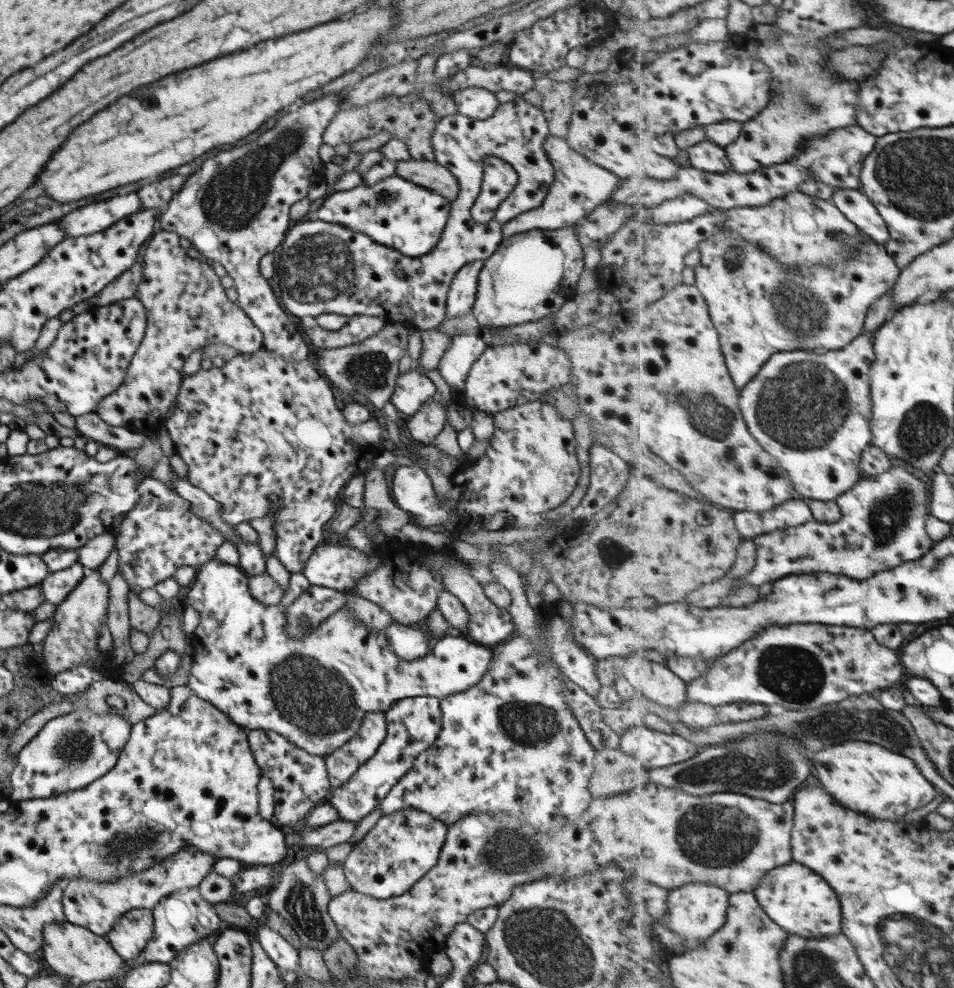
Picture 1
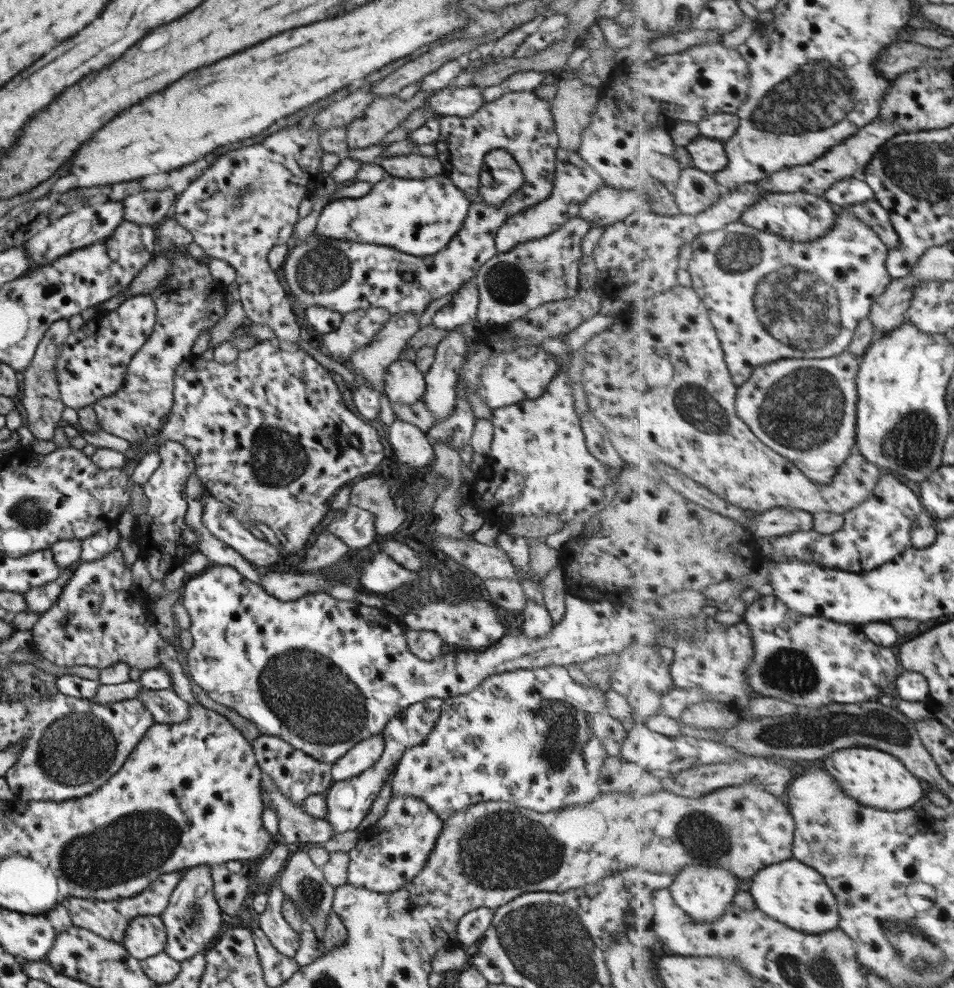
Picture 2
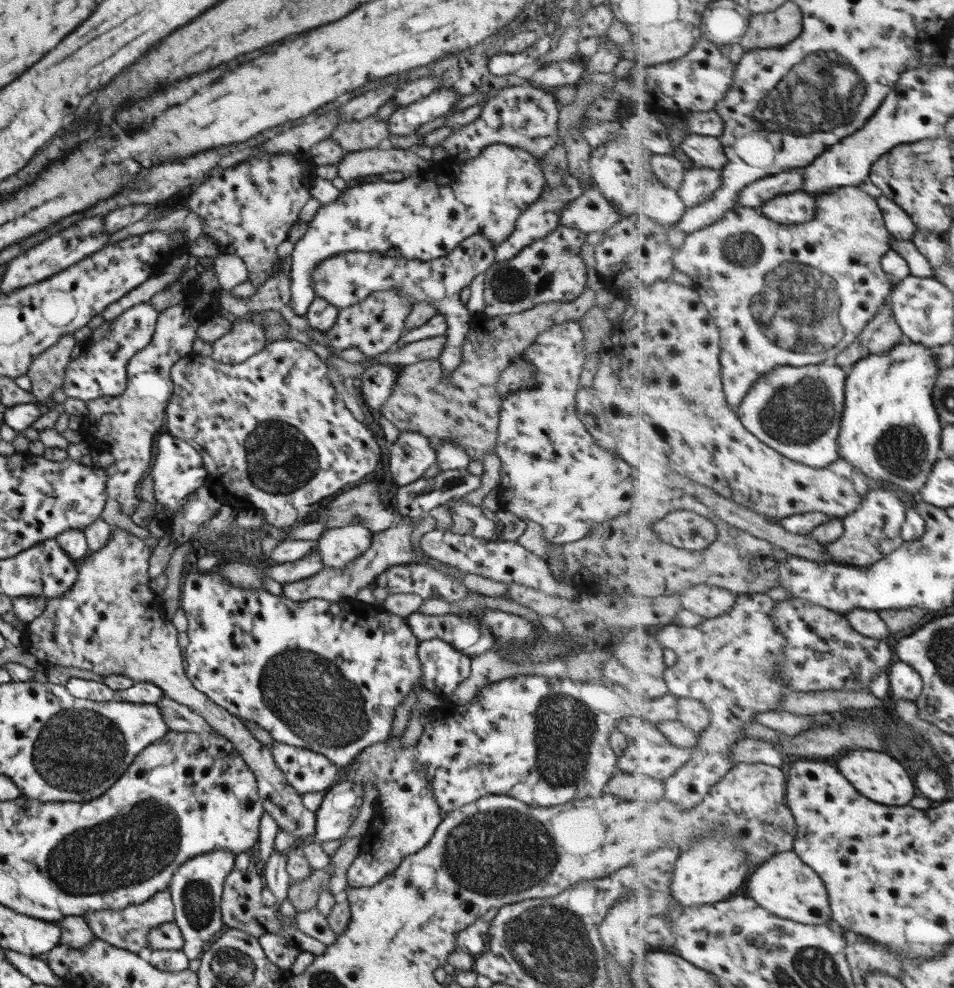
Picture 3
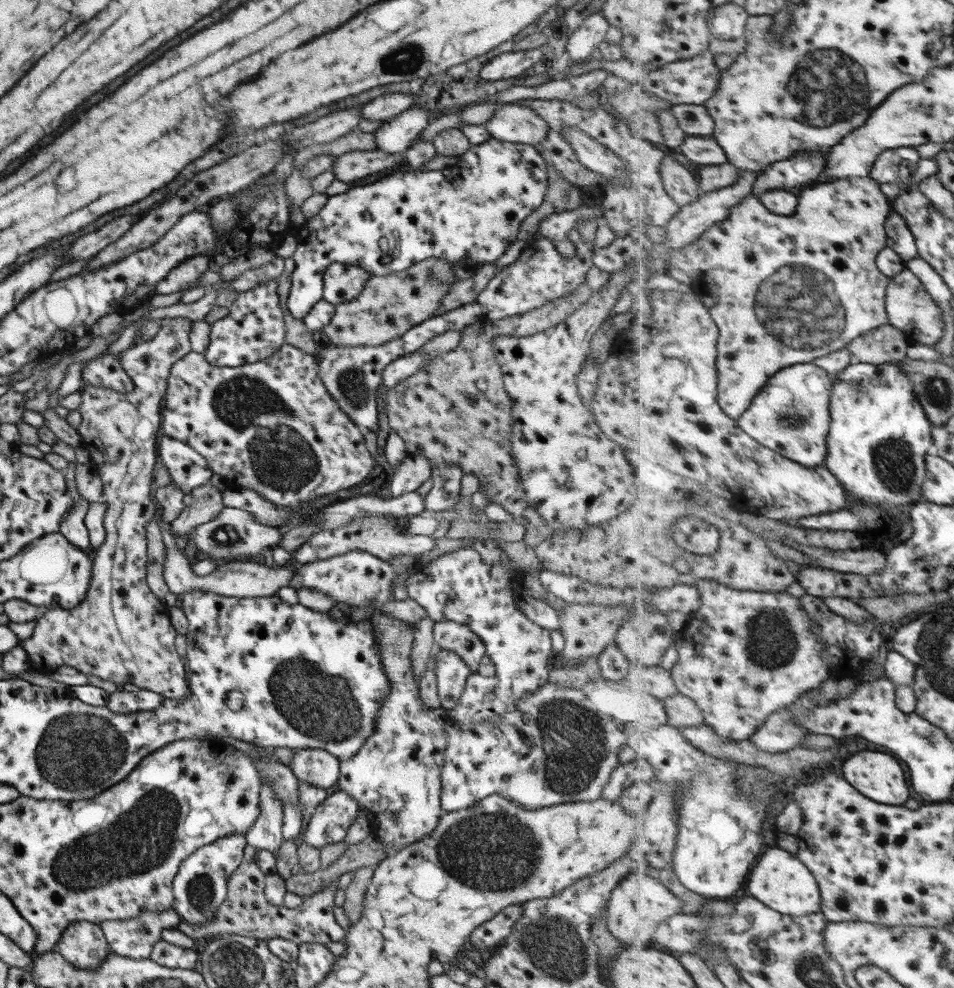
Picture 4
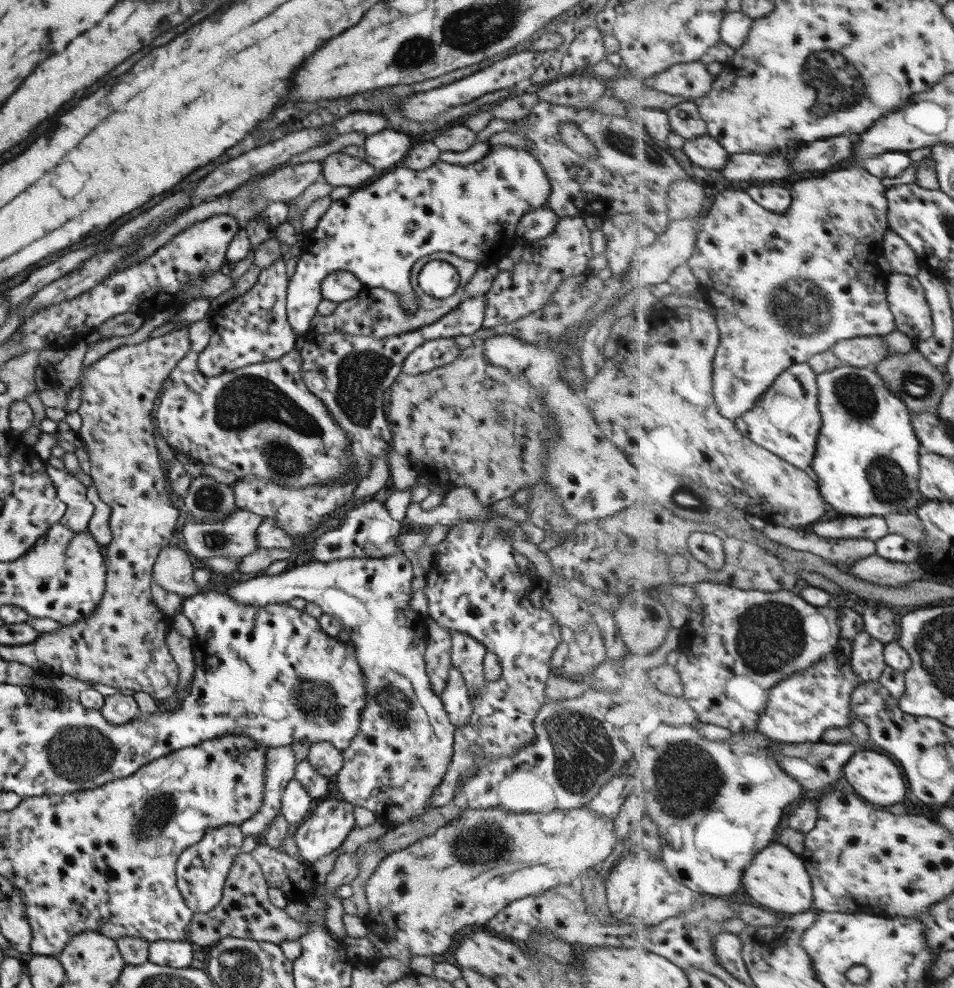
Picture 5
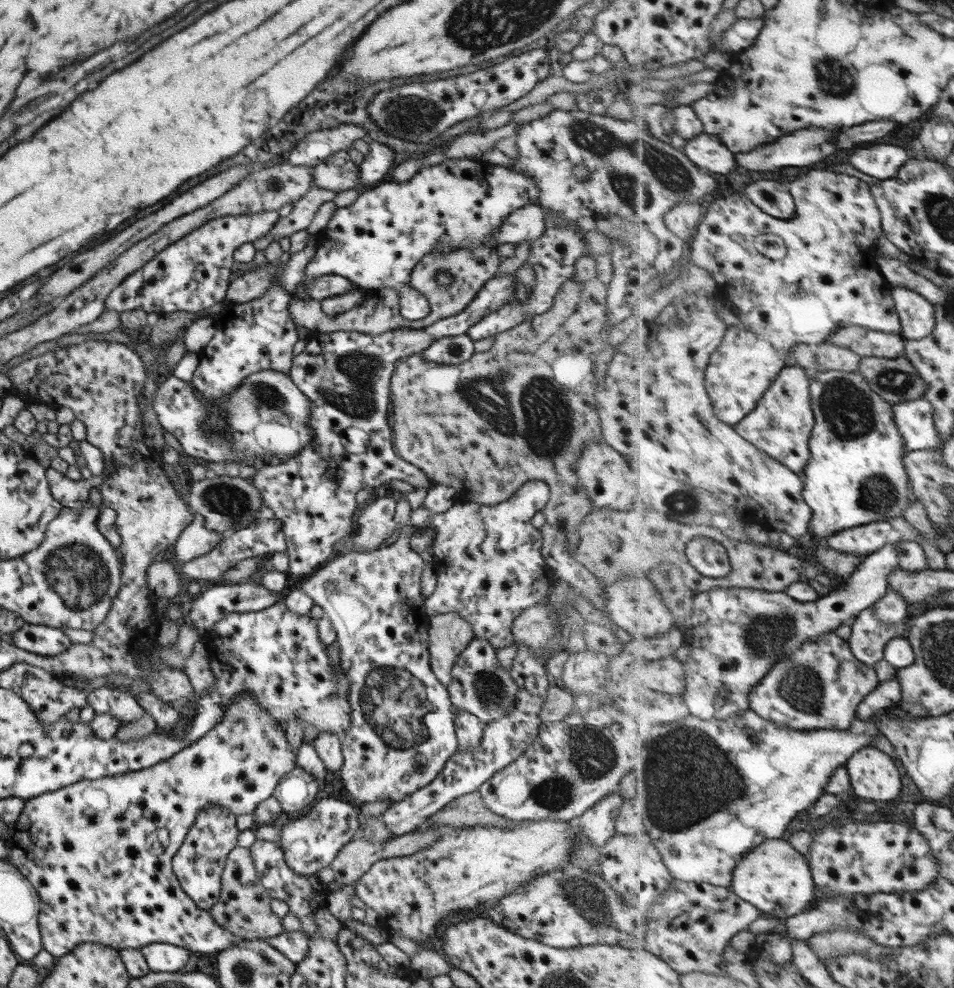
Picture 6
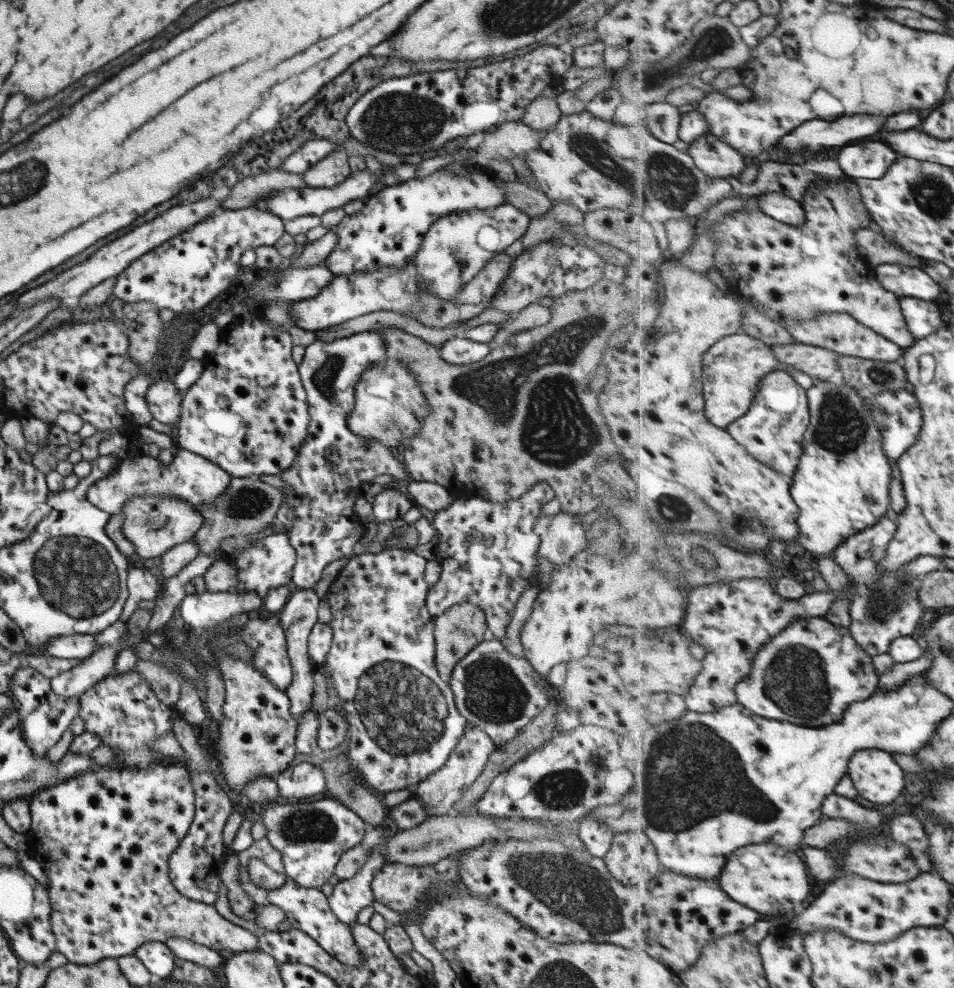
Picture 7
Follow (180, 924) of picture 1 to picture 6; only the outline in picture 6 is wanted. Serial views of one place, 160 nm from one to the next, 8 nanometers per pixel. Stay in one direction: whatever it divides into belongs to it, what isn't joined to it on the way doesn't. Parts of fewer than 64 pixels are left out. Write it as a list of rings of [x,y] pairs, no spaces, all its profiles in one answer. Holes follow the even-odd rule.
[[[208,804],[195,817],[182,845],[170,859],[173,874],[181,890],[203,910],[213,906],[219,898],[220,876],[227,853],[237,847],[238,830],[234,816],[218,804]]]

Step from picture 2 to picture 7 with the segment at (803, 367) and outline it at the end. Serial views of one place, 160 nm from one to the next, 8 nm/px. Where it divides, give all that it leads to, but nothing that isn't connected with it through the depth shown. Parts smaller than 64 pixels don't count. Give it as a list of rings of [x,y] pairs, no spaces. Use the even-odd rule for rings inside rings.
[[[778,369],[762,380],[761,389],[747,414],[726,429],[755,458],[791,479],[798,469],[804,451],[804,438],[811,421],[808,390],[796,378],[791,378],[786,371]]]

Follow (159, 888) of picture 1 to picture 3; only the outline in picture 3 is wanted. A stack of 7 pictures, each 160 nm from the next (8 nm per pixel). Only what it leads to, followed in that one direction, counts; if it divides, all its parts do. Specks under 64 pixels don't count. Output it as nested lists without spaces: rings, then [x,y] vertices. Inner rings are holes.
[[[163,889],[141,904],[129,905],[121,910],[89,912],[82,917],[83,920],[86,920],[87,926],[95,938],[115,948],[128,950],[137,955],[141,948],[146,947],[146,934],[150,928],[173,920],[173,909],[169,891]]]

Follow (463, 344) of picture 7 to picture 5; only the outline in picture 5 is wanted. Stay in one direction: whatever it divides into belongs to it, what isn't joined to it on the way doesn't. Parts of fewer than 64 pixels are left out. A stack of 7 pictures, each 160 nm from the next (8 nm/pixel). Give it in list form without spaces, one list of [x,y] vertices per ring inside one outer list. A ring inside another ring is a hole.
[[[437,338],[421,344],[403,359],[400,372],[419,374],[450,363],[461,353],[461,350],[455,345],[454,339]]]

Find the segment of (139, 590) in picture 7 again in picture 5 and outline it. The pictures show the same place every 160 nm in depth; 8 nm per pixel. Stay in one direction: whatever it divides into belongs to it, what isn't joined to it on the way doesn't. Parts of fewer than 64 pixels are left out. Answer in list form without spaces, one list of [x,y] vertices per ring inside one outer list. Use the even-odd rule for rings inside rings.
[[[172,542],[157,553],[152,564],[152,578],[167,592],[182,598],[208,591],[225,592],[227,588],[237,582],[237,580],[227,580],[225,575],[213,575],[213,578],[203,586],[197,586],[197,583],[192,579],[194,566],[195,560]]]

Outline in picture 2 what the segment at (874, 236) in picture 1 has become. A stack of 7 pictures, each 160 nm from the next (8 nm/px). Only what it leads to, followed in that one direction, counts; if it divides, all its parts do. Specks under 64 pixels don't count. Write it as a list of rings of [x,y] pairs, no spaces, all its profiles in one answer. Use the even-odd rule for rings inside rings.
[[[876,199],[863,204],[850,205],[850,208],[859,219],[863,219],[863,223],[871,224],[871,227],[879,232],[879,237],[887,247],[901,248],[901,237],[893,227],[890,212]]]

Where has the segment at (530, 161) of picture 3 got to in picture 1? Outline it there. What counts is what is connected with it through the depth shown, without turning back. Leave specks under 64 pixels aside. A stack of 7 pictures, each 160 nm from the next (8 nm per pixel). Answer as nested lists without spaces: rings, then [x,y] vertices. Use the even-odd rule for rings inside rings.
[[[495,156],[484,157],[481,170],[479,194],[470,208],[470,216],[478,224],[486,224],[498,204],[511,192],[517,178],[511,165]],[[389,175],[374,185],[361,182],[349,190],[329,191],[317,210],[317,218],[327,224],[345,226],[347,230],[365,234],[376,244],[415,258],[427,254],[439,242],[449,210],[451,202],[433,190],[417,186],[397,175]]]

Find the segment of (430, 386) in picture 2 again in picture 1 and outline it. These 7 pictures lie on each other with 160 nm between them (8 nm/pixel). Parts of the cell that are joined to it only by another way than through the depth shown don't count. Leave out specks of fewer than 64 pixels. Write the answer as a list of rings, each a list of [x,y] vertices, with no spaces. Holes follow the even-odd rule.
[[[432,396],[430,400],[424,402],[405,423],[411,438],[419,445],[430,444],[445,422],[446,410],[441,405],[441,401],[435,401],[435,397]]]

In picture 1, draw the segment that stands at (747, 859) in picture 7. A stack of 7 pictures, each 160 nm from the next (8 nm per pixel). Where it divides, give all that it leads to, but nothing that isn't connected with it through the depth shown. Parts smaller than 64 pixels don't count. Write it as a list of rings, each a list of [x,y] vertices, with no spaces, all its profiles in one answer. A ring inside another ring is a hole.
[[[793,861],[771,870],[754,893],[766,913],[790,934],[819,939],[842,933],[843,911],[838,894],[826,878],[803,863]]]

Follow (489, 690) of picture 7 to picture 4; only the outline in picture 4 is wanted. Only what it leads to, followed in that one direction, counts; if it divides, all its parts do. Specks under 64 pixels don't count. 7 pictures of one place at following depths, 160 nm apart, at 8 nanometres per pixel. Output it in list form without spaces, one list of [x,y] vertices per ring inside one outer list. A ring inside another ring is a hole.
[[[453,621],[432,622],[432,639],[435,646],[451,651],[461,657],[472,672],[475,680],[476,666],[486,654],[484,644],[468,626]]]

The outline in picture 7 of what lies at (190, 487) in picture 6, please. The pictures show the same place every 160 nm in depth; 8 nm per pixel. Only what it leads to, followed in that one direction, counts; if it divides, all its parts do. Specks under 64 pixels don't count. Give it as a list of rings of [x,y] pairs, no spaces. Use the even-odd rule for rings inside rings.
[[[231,477],[229,486],[212,502],[199,503],[197,512],[203,517],[201,526],[193,536],[198,546],[198,554],[212,553],[219,542],[233,535],[246,535],[259,532],[265,528],[275,516],[275,511],[282,503],[282,494],[277,488],[264,484],[255,477]]]

